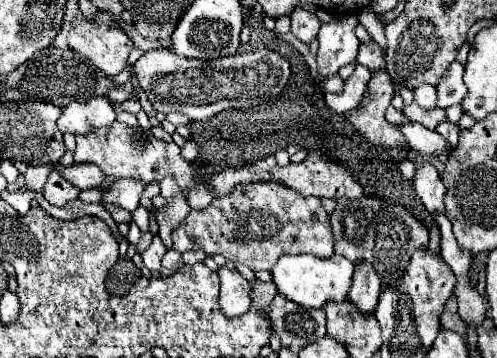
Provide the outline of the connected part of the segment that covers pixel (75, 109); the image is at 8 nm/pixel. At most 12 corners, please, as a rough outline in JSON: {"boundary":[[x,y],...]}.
{"boundary":[[108,98],[72,102],[58,120],[60,132],[86,136],[110,128],[116,112]]}

